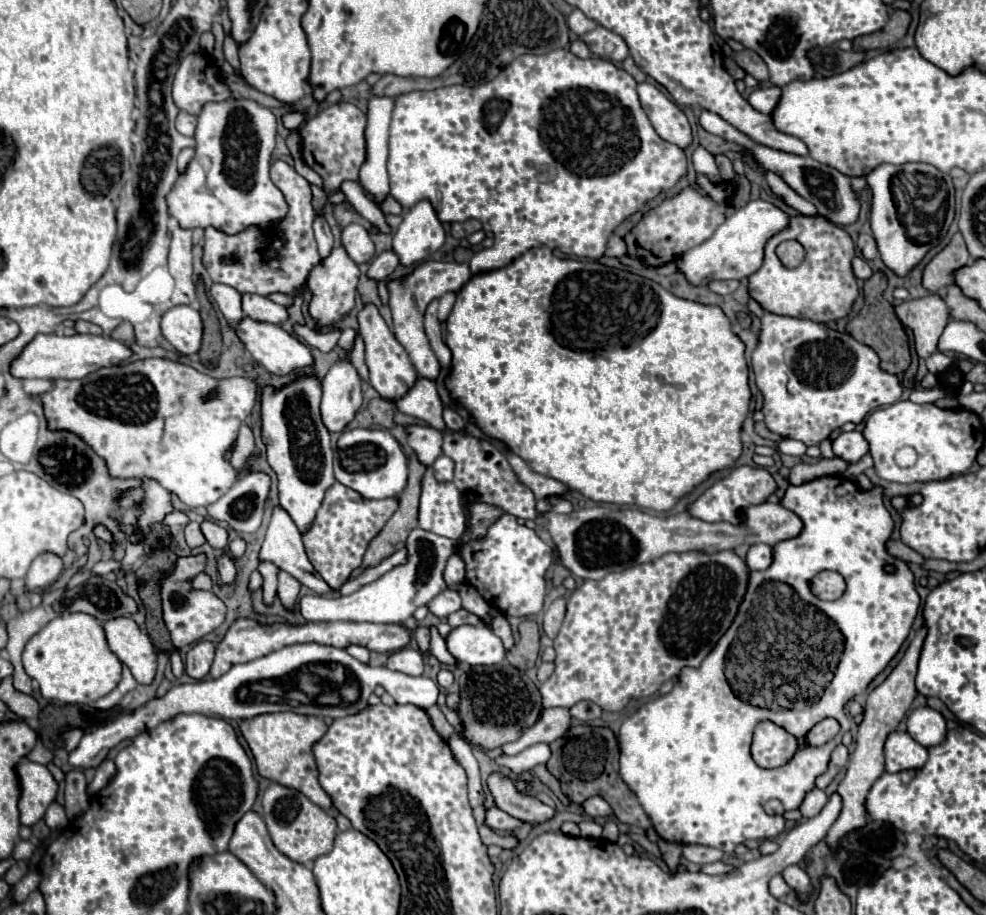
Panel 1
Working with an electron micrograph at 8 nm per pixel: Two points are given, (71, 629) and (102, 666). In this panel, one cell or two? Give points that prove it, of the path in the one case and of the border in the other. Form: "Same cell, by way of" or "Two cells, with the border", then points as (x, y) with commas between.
Same cell, by way of (85, 648)

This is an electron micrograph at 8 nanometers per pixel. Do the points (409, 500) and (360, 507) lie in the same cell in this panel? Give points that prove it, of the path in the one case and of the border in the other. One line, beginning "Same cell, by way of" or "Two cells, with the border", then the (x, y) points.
Two cells, with the border (361, 567), (371, 540), (381, 532), (389, 518), (399, 507), (398, 497)

